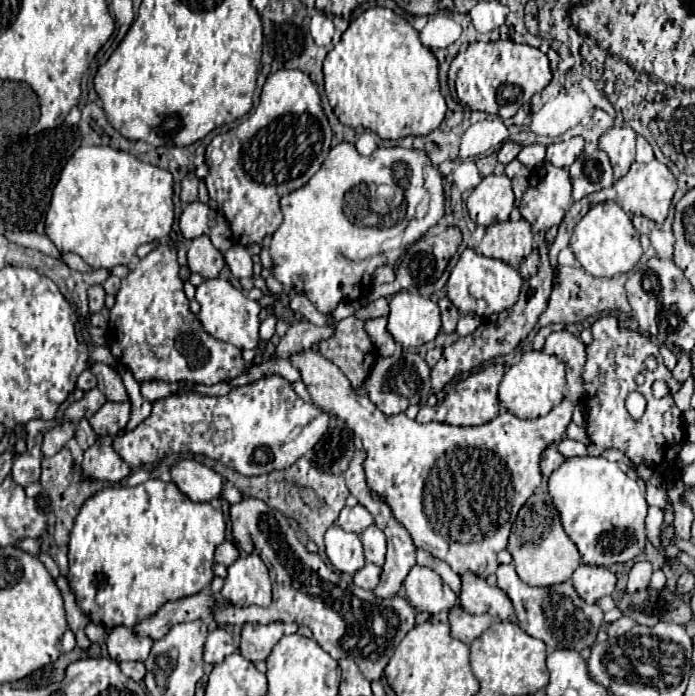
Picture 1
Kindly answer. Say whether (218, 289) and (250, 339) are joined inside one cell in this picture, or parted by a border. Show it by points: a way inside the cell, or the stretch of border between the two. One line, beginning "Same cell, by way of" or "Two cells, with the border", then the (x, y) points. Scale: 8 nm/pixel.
Same cell, by way of (228, 304), (231, 328)

